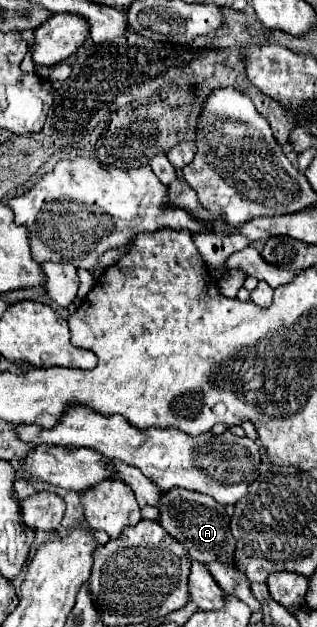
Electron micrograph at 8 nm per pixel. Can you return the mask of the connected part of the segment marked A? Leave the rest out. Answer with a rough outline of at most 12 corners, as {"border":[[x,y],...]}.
{"border":[[170,489],[160,523],[198,563],[232,563],[224,507]]}

